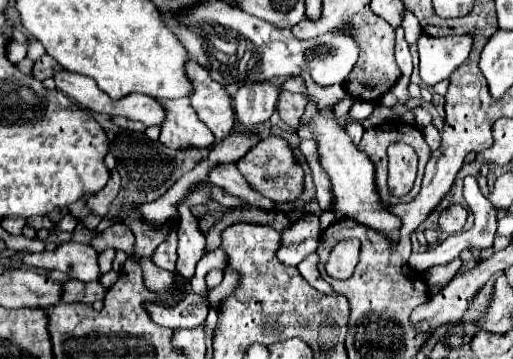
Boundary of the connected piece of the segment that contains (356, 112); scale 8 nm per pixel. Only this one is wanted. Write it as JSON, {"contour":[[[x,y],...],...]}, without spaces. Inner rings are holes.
{"contour":[[[356,100],[354,102],[354,106],[350,108],[350,118],[352,120],[366,120],[370,114],[372,114],[372,110],[374,110],[374,102],[368,102],[368,100]]]}

